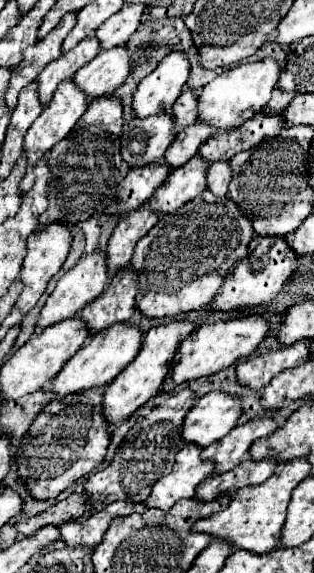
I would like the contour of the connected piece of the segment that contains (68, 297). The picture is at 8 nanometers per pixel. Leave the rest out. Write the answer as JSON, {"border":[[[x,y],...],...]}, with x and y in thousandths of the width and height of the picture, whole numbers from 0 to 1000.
{"border":[[[299,438],[261,452],[248,452],[248,459],[204,476],[204,483],[185,490],[172,511],[153,518],[146,532],[134,536],[127,557],[115,564],[115,571],[146,574],[153,567],[178,567],[217,553],[236,553],[255,546],[255,539],[268,539],[268,532],[280,532],[280,525],[299,525],[306,518],[318,518],[338,504],[338,494],[350,490],[344,473],[338,473],[338,445],[318,438]]]}

